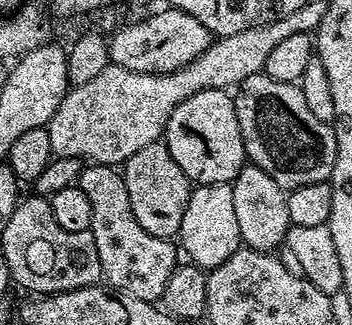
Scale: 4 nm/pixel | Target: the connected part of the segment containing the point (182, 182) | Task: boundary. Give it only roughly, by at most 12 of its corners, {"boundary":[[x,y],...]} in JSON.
{"boundary":[[155,141],[122,172],[134,219],[175,238],[194,185]]}

